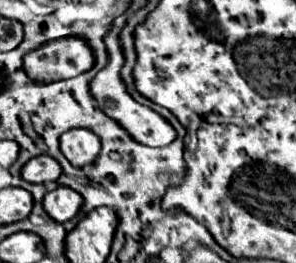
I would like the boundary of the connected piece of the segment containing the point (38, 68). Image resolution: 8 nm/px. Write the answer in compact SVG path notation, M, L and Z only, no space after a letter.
M79 37L49 41L23 57L23 69L35 83L53 83L71 79L93 65L91 47Z

